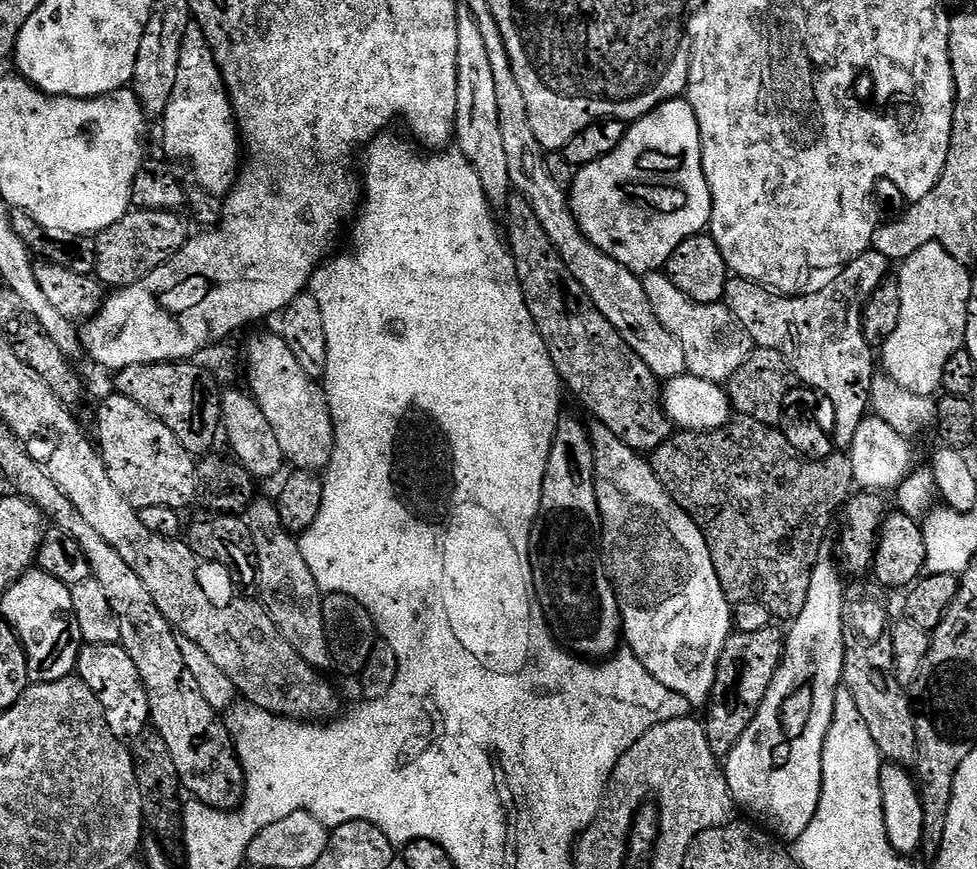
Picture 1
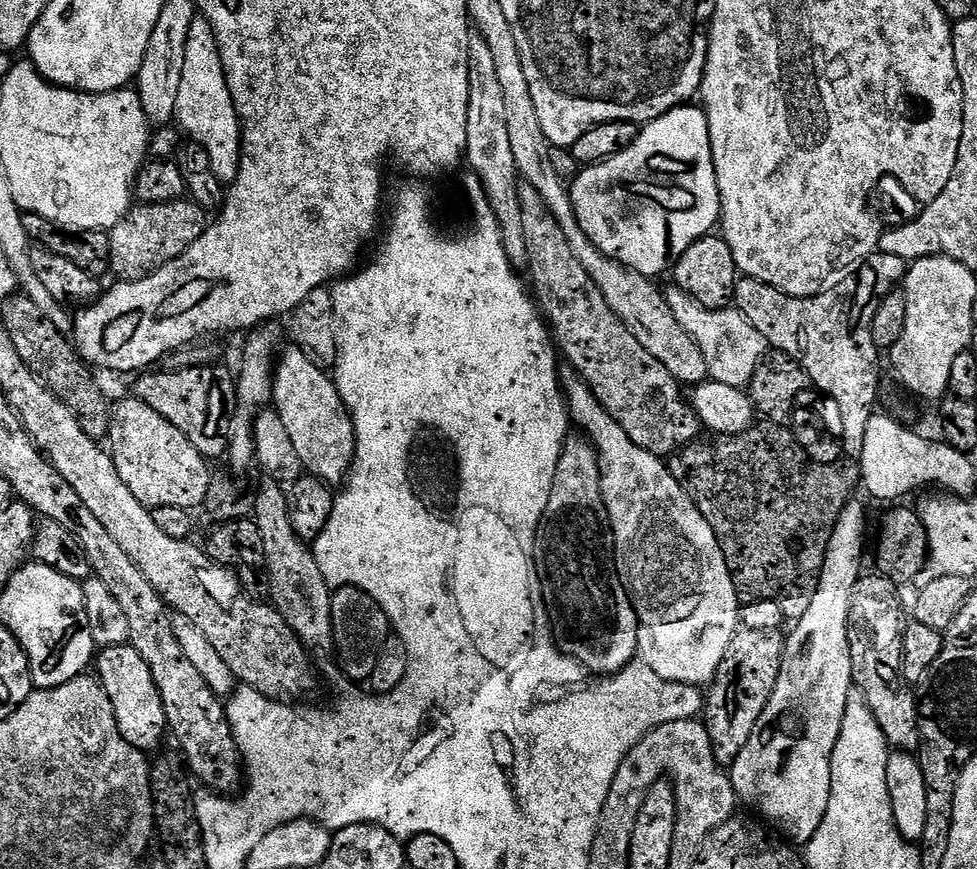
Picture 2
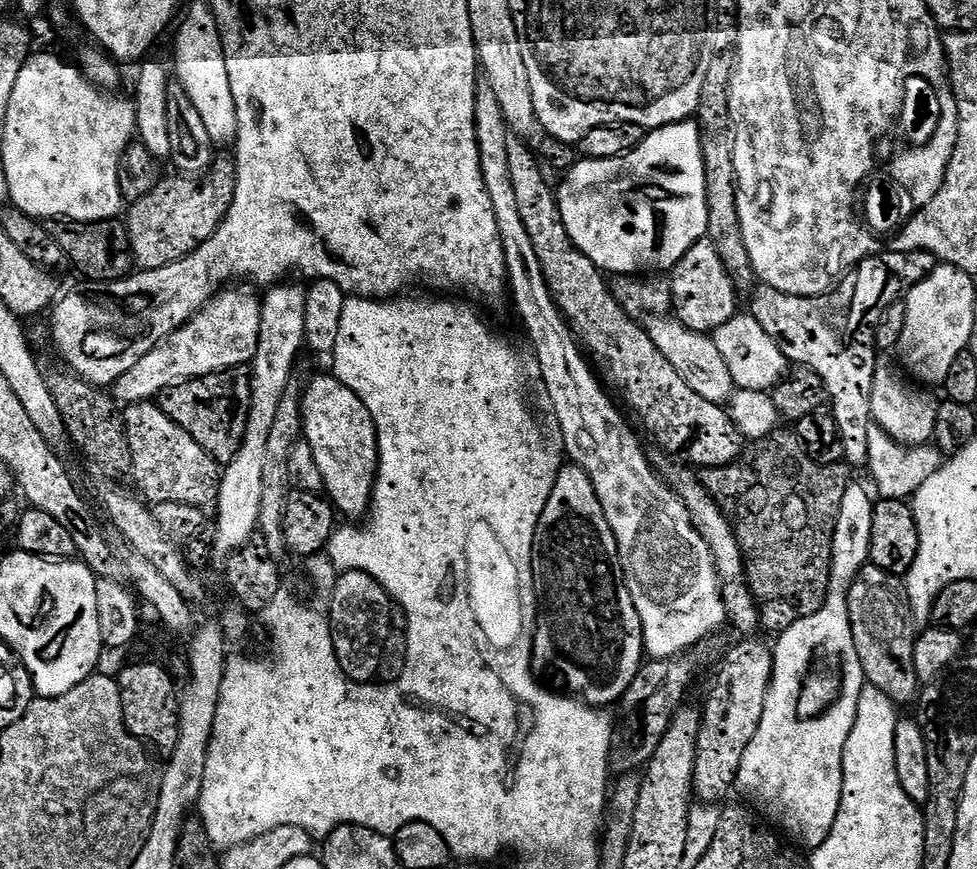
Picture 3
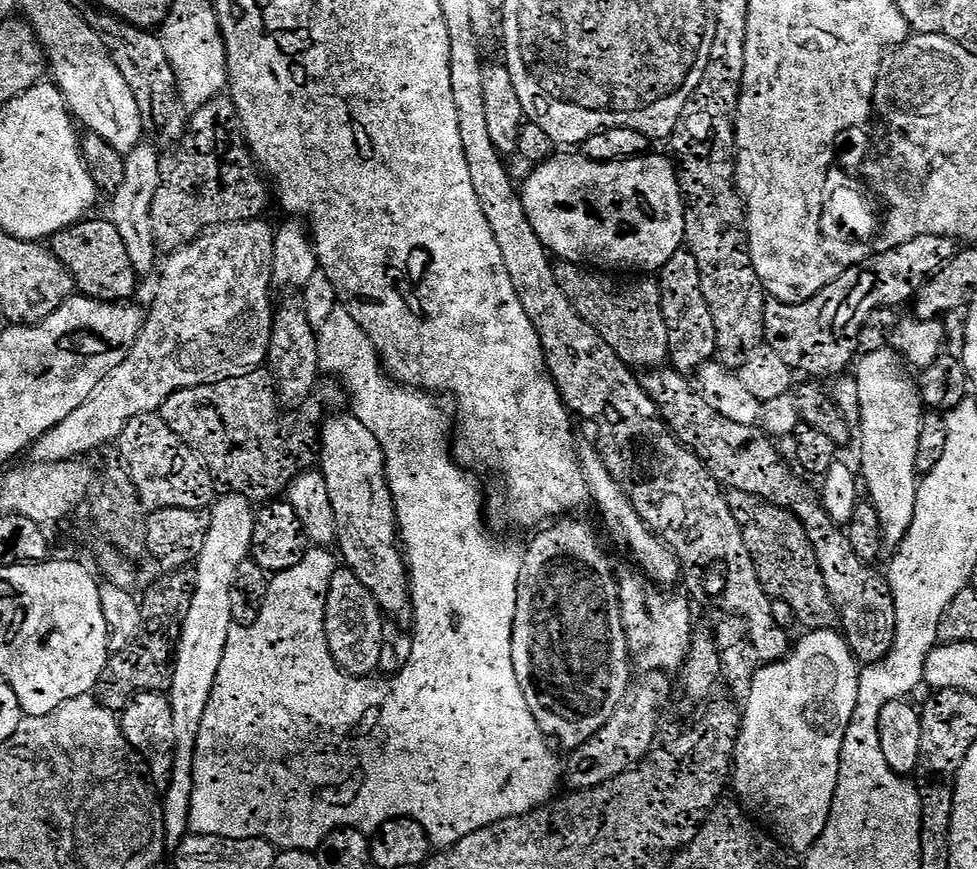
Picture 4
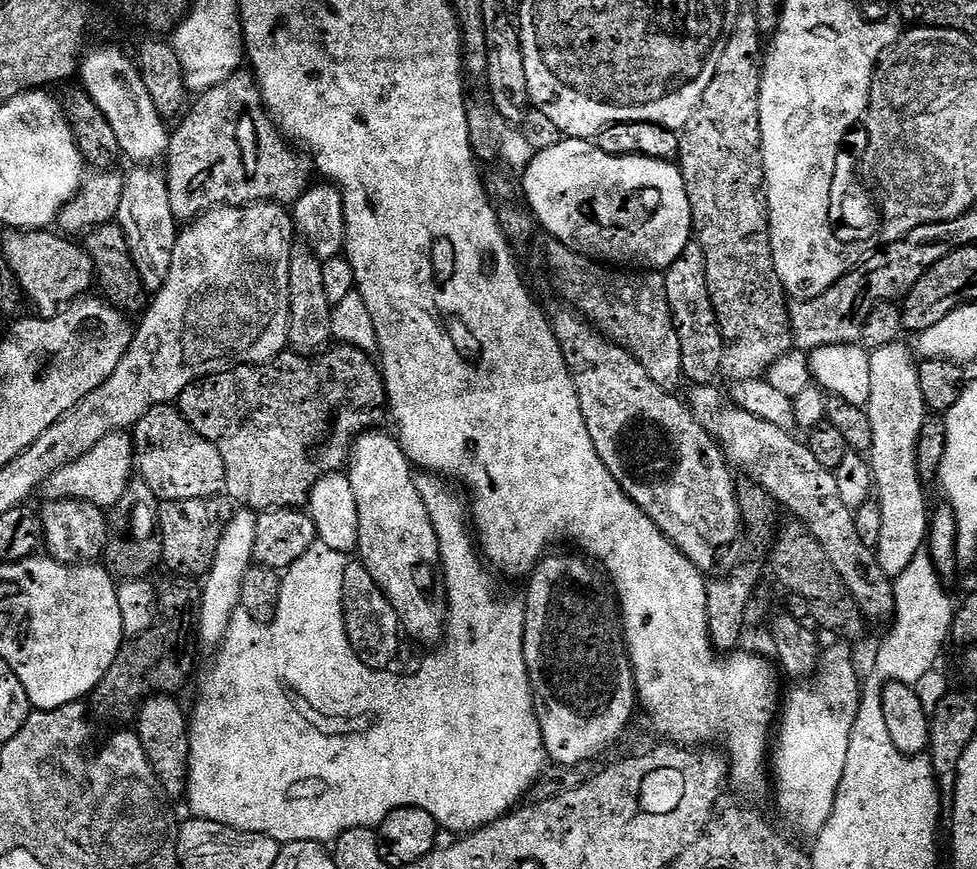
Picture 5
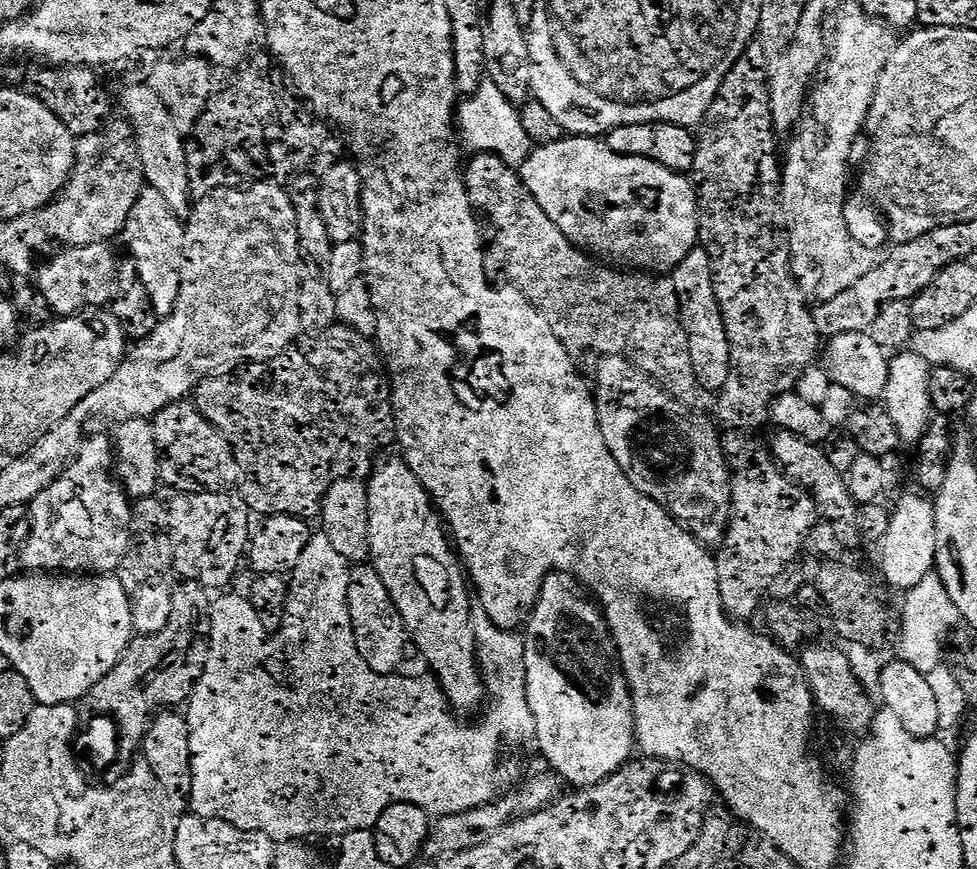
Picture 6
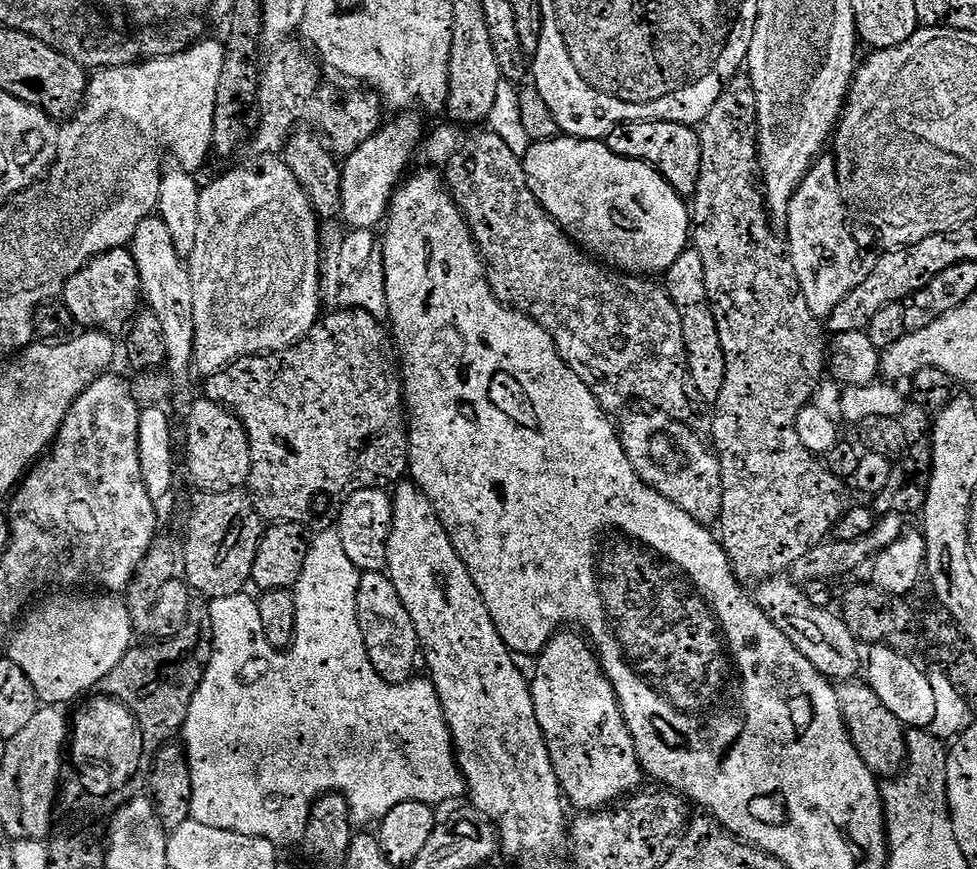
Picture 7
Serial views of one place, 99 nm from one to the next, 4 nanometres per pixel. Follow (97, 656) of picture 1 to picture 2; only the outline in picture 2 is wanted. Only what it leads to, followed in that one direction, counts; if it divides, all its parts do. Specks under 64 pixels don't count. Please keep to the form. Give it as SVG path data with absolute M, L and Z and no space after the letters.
M124 646L119 650L108 650L103 654L105 656L100 664L98 679L104 687L108 701L112 704L118 730L122 738L130 742L130 746L134 746L145 754L153 754L152 752L159 750L164 734L166 736L169 729L166 710L163 709L159 688L155 685L150 667L131 646Z

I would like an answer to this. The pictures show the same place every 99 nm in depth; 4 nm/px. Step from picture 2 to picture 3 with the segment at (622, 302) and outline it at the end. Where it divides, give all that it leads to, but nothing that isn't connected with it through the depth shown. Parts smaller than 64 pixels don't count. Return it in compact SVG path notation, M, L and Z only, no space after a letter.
M675 318L657 319L651 327L647 329L648 337L652 339L654 346L658 346L662 358L666 358L666 362L670 362L674 370L678 370L682 382L686 382L686 386L690 386L694 394L702 394L706 402L714 402L721 406L731 401L734 385L730 378L730 370L726 370L726 362L711 335L691 332Z

